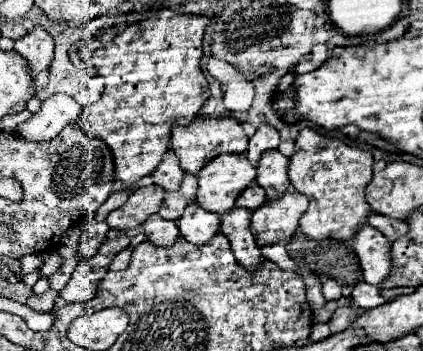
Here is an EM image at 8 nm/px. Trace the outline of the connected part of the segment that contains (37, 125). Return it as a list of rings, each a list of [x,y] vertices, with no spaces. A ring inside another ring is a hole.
[[[58,93],[46,99],[38,113],[34,113],[28,121],[20,123],[16,131],[26,141],[50,141],[54,139],[66,125],[80,121],[82,107],[68,95]]]

